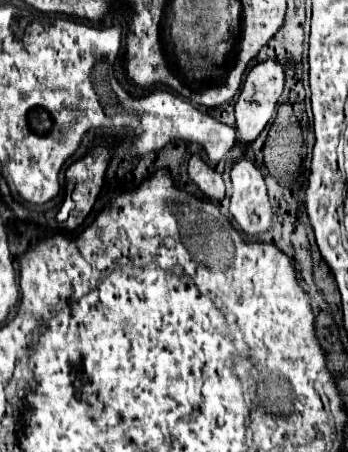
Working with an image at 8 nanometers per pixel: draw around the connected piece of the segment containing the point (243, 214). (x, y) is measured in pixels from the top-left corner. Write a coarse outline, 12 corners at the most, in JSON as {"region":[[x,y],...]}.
{"region":[[250,159],[230,171],[230,213],[246,235],[270,229],[266,183]]}

